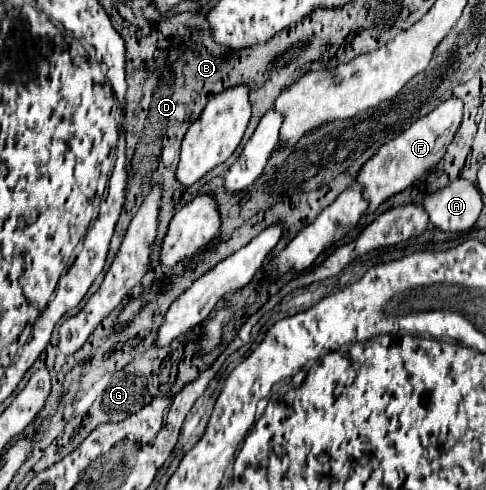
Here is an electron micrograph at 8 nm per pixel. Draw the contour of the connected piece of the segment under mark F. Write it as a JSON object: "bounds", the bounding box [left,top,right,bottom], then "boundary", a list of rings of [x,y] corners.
{"bounds":[356,98,462,214],"boundary":[[[450,98],[436,106],[430,114],[416,120],[408,130],[398,134],[396,138],[388,140],[380,146],[380,150],[362,164],[362,168],[356,174],[356,184],[362,190],[364,200],[368,202],[368,210],[362,214],[374,214],[376,208],[390,196],[406,190],[410,184],[414,184],[422,174],[432,170],[444,156],[448,144],[452,142],[458,126],[462,122],[462,100]]]}

